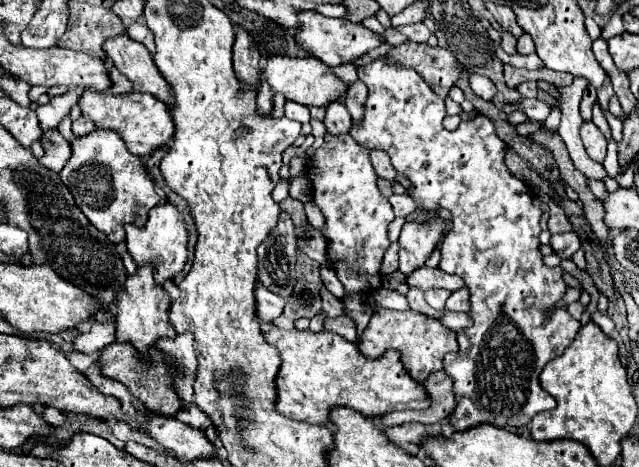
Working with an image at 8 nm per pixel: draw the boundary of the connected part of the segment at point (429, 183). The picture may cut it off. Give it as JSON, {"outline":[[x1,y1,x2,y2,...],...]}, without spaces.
{"outline":[[378,58,366,66,360,66,358,68,358,78,368,86,368,100,366,100,366,108,364,108,364,124,362,126,352,126,350,130,350,136,366,146,366,148,380,148,384,152,388,152,394,168,404,174,410,182,412,182,412,188,410,188,410,196,416,200,416,206,424,206,426,210,436,210,436,208,444,208,450,212,450,228,442,240,442,246,440,246,440,254,442,254,442,260,440,260,440,270,448,272,448,274,458,274,464,284,470,288,470,294,472,294,472,310,468,312,468,316,472,318,472,326,470,328,464,328,458,332,458,344,460,344,460,350,456,354,448,354,446,356,446,374,452,378,452,384,454,384,454,396,456,396,456,408,450,416,450,422,456,430,466,430,466,428,472,428,476,424,482,424,482,422,488,422,492,426,498,426,498,428,520,428,520,426,526,426,532,416,536,416,538,412,546,412,546,410,552,410,556,400,544,392,540,388,540,372,544,368,544,364,556,356,560,356,568,344,572,344,576,332,580,330,580,322,574,320,572,316,568,316,568,310,566,306,558,306,558,302,564,298,568,286,566,282,562,280,562,268,548,268,544,264,544,256,540,252,540,216,542,216,542,210,538,206,534,206,534,196,532,196,532,190,520,180,516,178,504,164,504,152,506,152,506,144,498,138,496,130,494,130,494,124,490,118,478,114,474,120,470,122,462,122,454,132,448,132,444,126,442,126,442,120,444,120,444,100,440,100,440,96,436,96,436,92,432,92,432,88,428,88,428,84,424,82,424,78,418,76,418,72,410,70,410,68,398,68,398,66,392,66,392,64,386,64,384,58]]}

